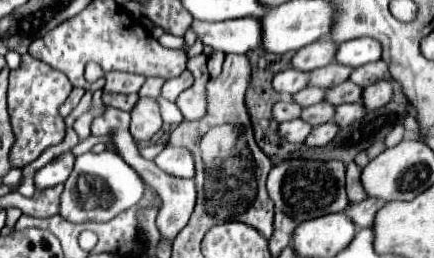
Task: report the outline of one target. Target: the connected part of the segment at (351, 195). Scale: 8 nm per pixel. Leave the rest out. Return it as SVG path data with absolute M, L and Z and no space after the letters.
M356 162L346 164L346 192L348 192L348 200L354 204L366 198L366 192L360 182L360 170L362 168Z

